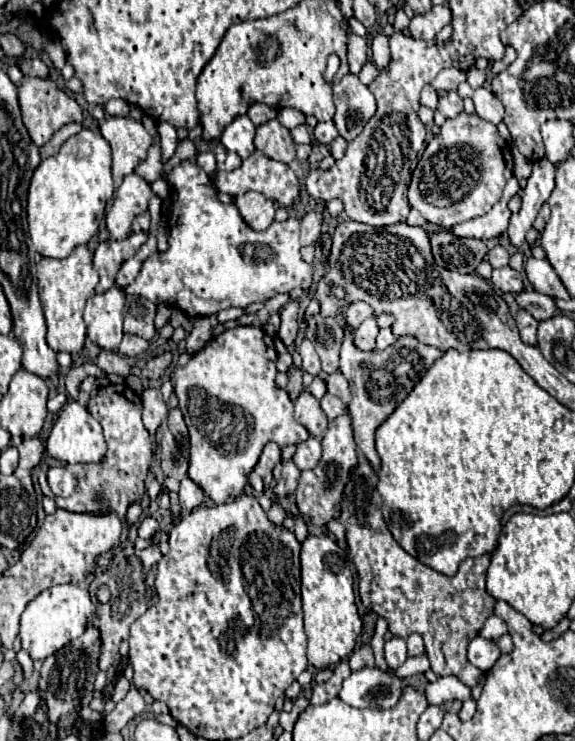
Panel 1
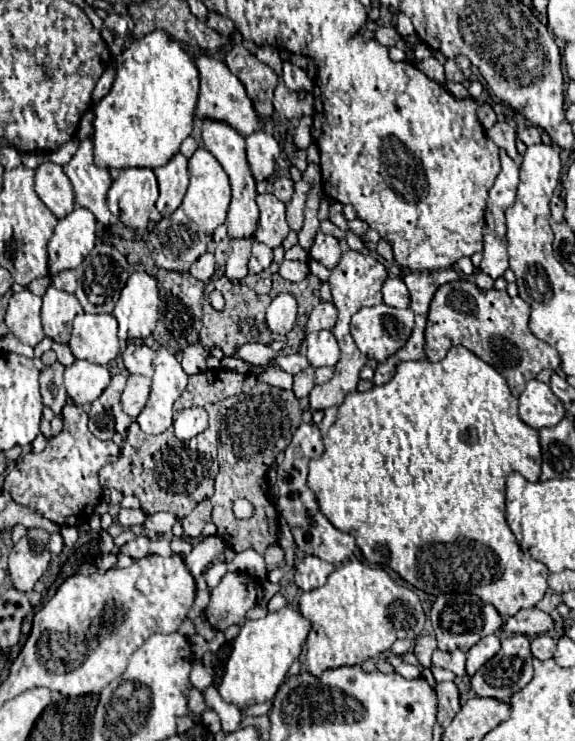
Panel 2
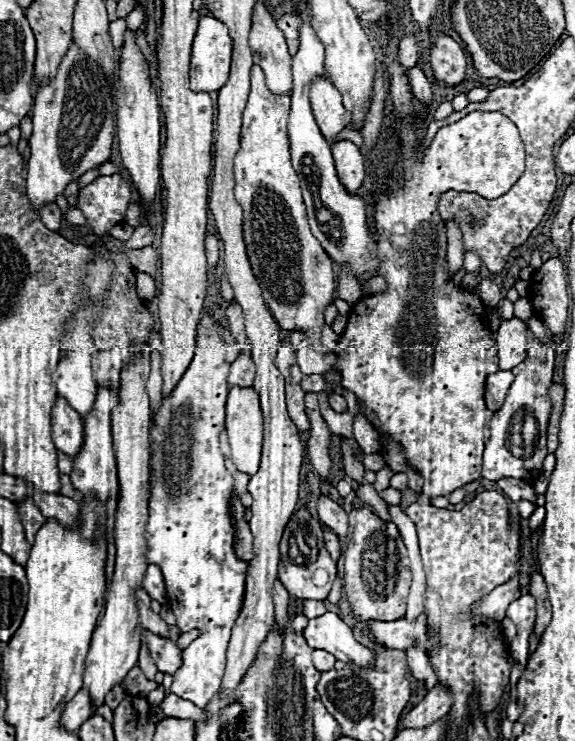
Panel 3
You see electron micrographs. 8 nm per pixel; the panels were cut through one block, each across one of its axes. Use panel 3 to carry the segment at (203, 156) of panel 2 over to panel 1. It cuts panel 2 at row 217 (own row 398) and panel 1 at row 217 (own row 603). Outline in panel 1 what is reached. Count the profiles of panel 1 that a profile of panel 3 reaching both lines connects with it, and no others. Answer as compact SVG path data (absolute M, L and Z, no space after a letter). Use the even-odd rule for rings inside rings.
M194 158L182 160L168 174L170 186L170 210L168 210L168 250L156 250L142 262L142 270L136 280L124 288L126 294L142 296L154 304L168 304L182 310L188 318L212 316L224 308L246 308L252 302L268 300L280 292L290 292L300 286L304 290L312 284L312 266L300 258L300 222L288 218L286 222L274 222L264 232L254 232L236 206L226 206L218 200L218 190L210 184L208 174L196 164Z

